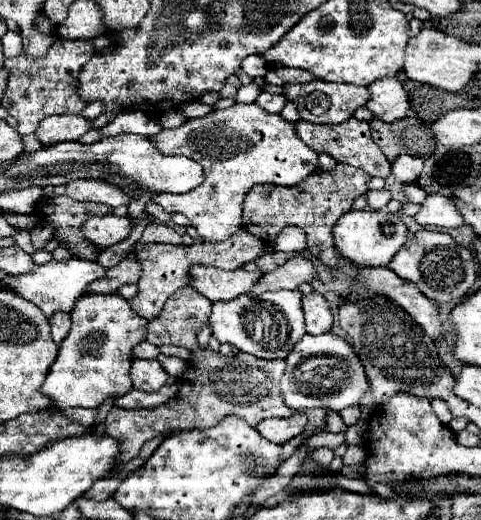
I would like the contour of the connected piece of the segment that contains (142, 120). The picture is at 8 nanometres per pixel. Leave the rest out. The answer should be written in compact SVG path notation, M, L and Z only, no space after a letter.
M123 111L99 131L99 139L107 139L119 133L137 133L141 137L149 137L149 135L155 137L157 131L161 131L161 125L153 115L145 111Z

